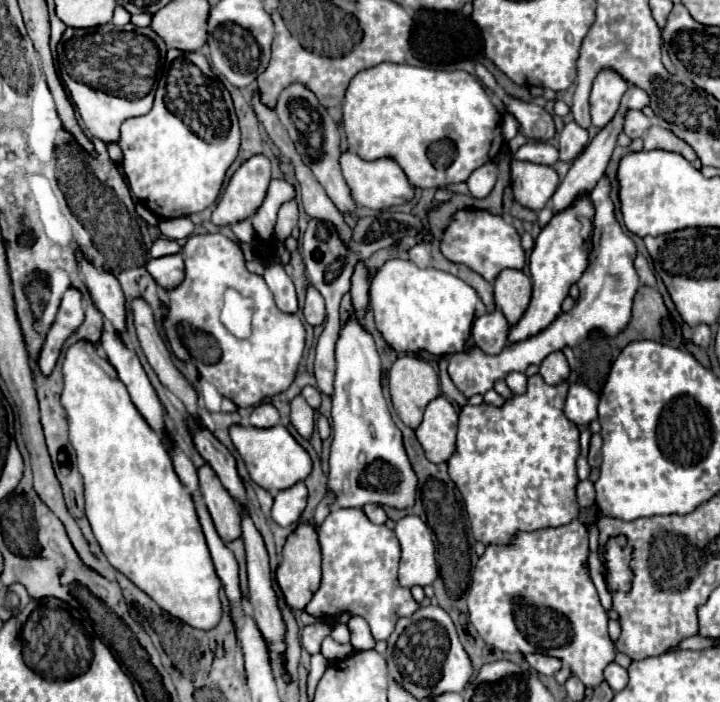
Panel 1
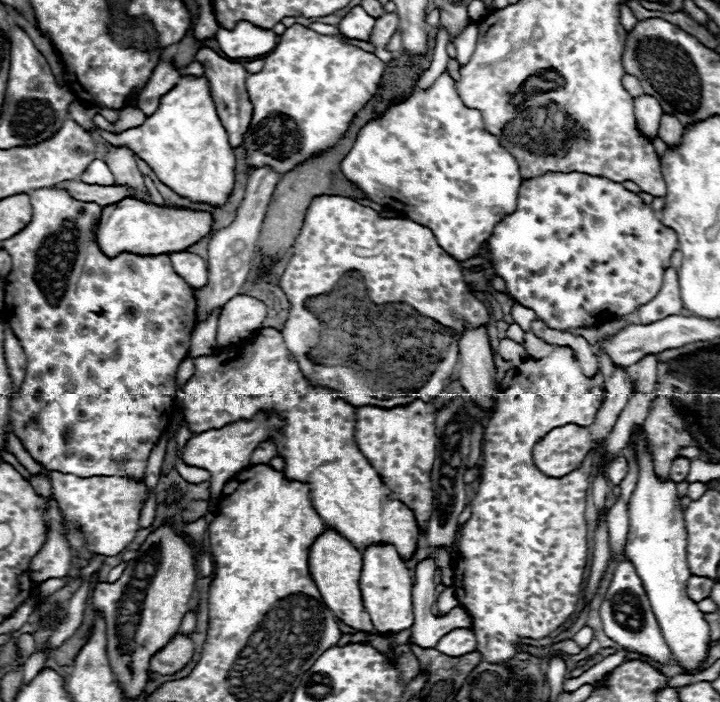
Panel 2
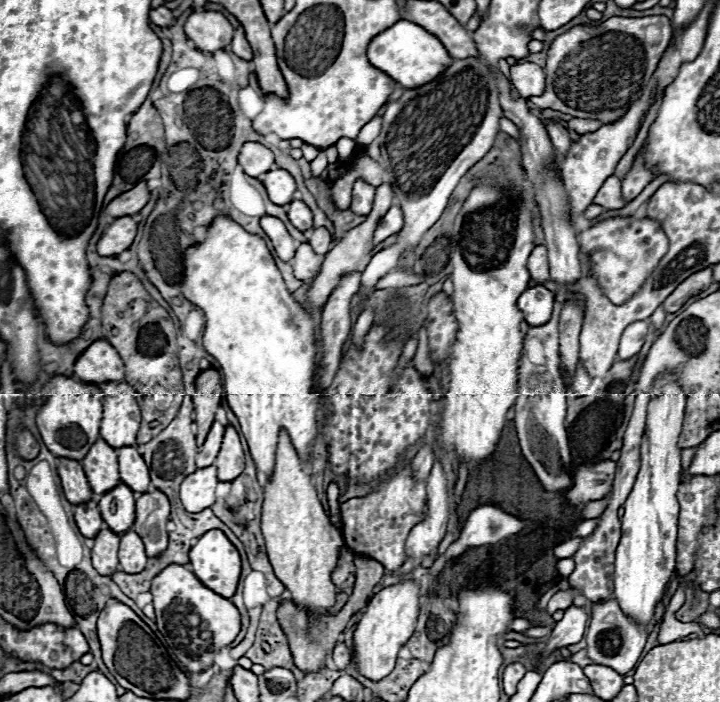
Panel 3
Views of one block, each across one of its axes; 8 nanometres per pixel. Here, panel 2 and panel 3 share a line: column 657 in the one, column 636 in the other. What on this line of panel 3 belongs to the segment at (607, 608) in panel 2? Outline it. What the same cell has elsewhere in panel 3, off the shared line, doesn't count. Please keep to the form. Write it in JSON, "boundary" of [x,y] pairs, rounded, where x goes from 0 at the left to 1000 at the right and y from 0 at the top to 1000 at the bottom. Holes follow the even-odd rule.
{"boundary":[[[850,852],[850,855],[844,855],[844,858],[833,860],[833,863],[831,863],[831,860],[822,863],[819,892],[817,892],[817,897],[814,897],[814,915],[817,915],[817,923],[814,923],[814,926],[817,926],[817,937],[819,937],[825,946],[853,952],[858,960],[875,957],[875,954],[883,949],[883,943],[886,943],[886,937],[889,937],[889,932],[892,932],[892,926],[894,926],[894,917],[897,917],[903,900],[906,900],[908,892],[919,883],[922,872],[925,872],[925,863],[914,860],[911,869],[908,869],[906,886],[897,889],[897,892],[892,892],[892,889],[886,889],[881,880],[869,877],[869,875],[861,869],[861,860],[858,860],[856,852]]]}

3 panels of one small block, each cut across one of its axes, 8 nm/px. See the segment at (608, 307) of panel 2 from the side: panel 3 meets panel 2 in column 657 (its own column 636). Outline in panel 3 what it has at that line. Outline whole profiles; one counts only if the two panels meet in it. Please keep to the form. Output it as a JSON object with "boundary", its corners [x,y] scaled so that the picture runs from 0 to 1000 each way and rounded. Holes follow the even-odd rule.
{"boundary":[[[853,308],[828,316],[803,333],[806,356],[819,370],[819,393],[831,402],[833,413],[853,430],[867,433],[889,416],[894,399],[911,385],[922,359],[928,359],[928,336],[914,313],[883,308]]]}

